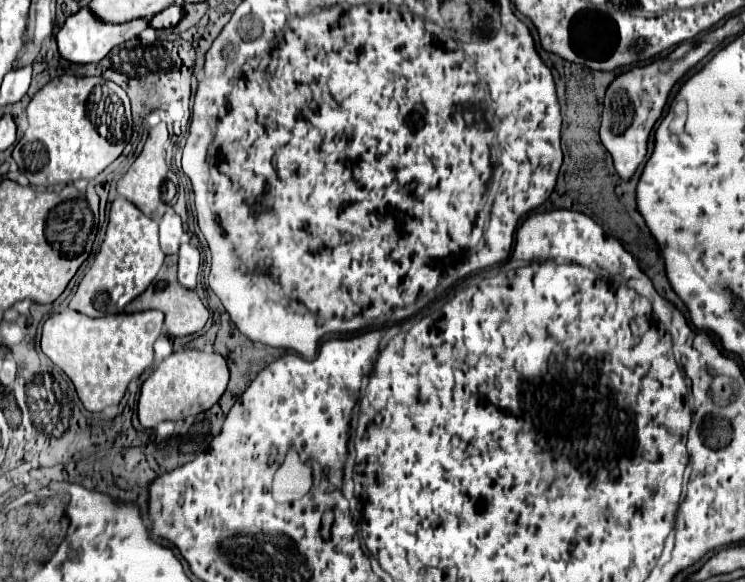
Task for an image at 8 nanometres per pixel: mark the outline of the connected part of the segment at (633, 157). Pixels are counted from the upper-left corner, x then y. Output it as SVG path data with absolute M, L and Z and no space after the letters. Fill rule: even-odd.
M683 43L675 51L671 51L665 59L655 59L653 63L643 65L643 67L631 67L619 73L607 87L599 135L601 135L601 143L613 157L617 173L623 179L629 179L635 173L635 169L645 161L649 133L655 121L661 117L661 111L667 103L669 91L673 89L675 81L679 81L689 71L689 67L695 67L699 63L699 61L685 61L687 53L693 47L695 43L691 45Z

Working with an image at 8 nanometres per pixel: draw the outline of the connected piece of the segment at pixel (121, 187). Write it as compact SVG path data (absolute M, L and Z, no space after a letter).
M159 123L149 131L143 151L139 153L135 163L129 167L129 171L123 175L123 179L117 183L117 193L123 195L127 201L139 207L149 219L155 219L155 221L159 221L165 215L165 211L171 207L171 203L165 199L167 197L165 187L169 181L169 171L171 171L165 161L165 151L163 151L165 141L167 141L167 127L165 123Z

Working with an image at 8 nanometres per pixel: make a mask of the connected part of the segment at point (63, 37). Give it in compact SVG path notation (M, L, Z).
M81 7L77 13L67 17L65 25L57 33L57 45L61 57L65 57L71 63L99 63L115 45L125 43L127 39L133 39L135 31L143 31L149 27L149 19L133 19L127 23L107 23L101 21L89 7Z

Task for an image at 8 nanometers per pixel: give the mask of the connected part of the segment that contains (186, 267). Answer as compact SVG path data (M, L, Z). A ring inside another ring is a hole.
M183 243L179 249L179 283L187 289L195 289L201 269L201 253L197 247Z

